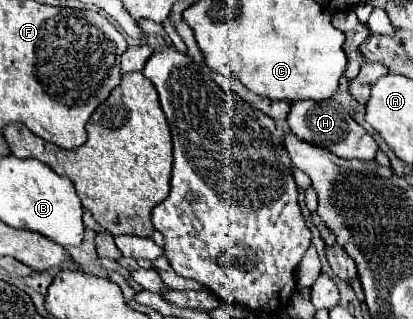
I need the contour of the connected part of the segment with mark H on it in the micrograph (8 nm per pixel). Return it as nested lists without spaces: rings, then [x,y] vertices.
[[[333,99],[327,101],[295,101],[291,105],[291,111],[287,115],[289,131],[295,133],[299,139],[323,147],[331,151],[333,155],[341,159],[361,159],[361,161],[373,161],[375,153],[379,151],[375,139],[351,119],[351,115],[341,109],[341,105]]]

